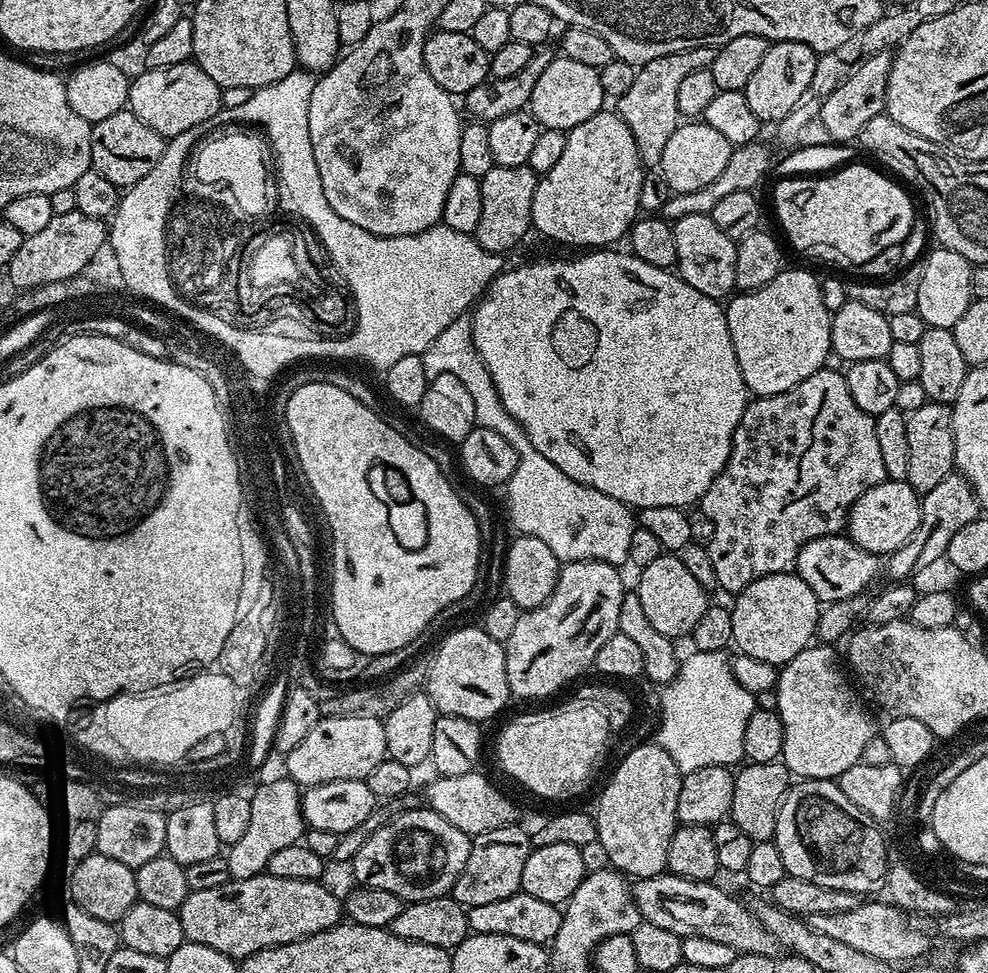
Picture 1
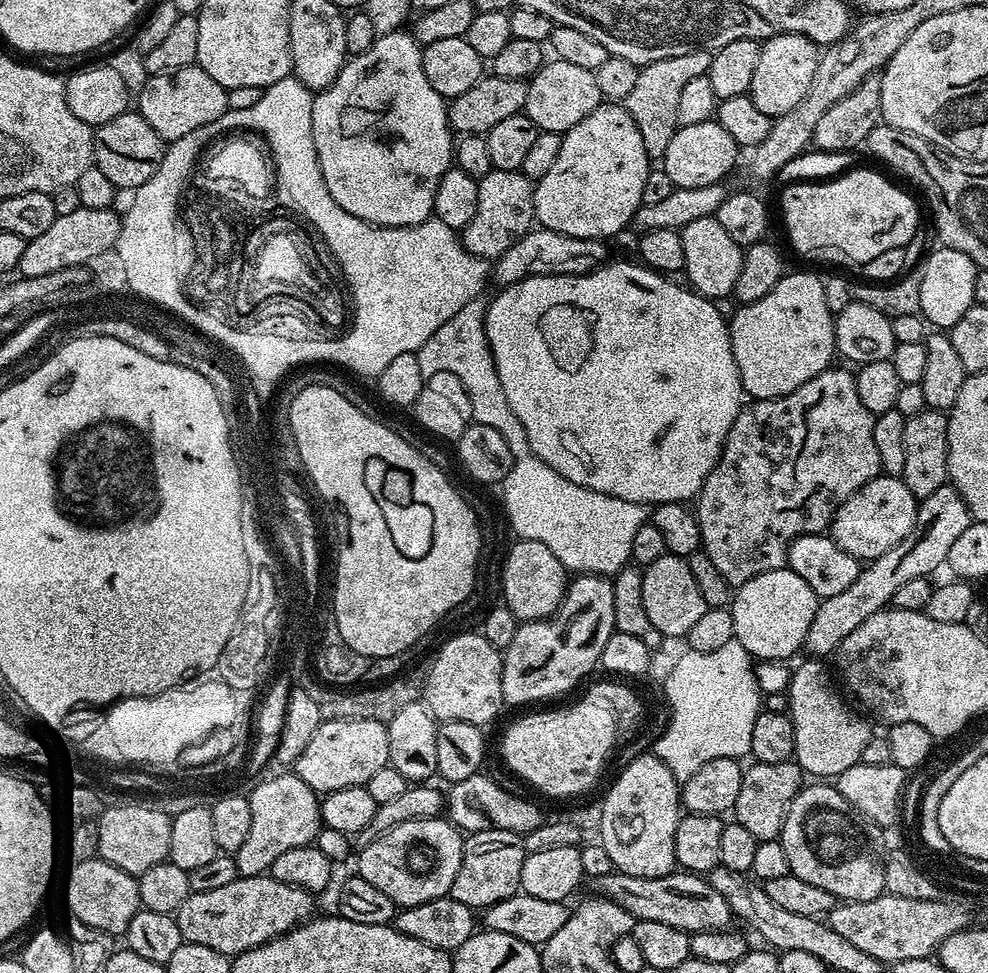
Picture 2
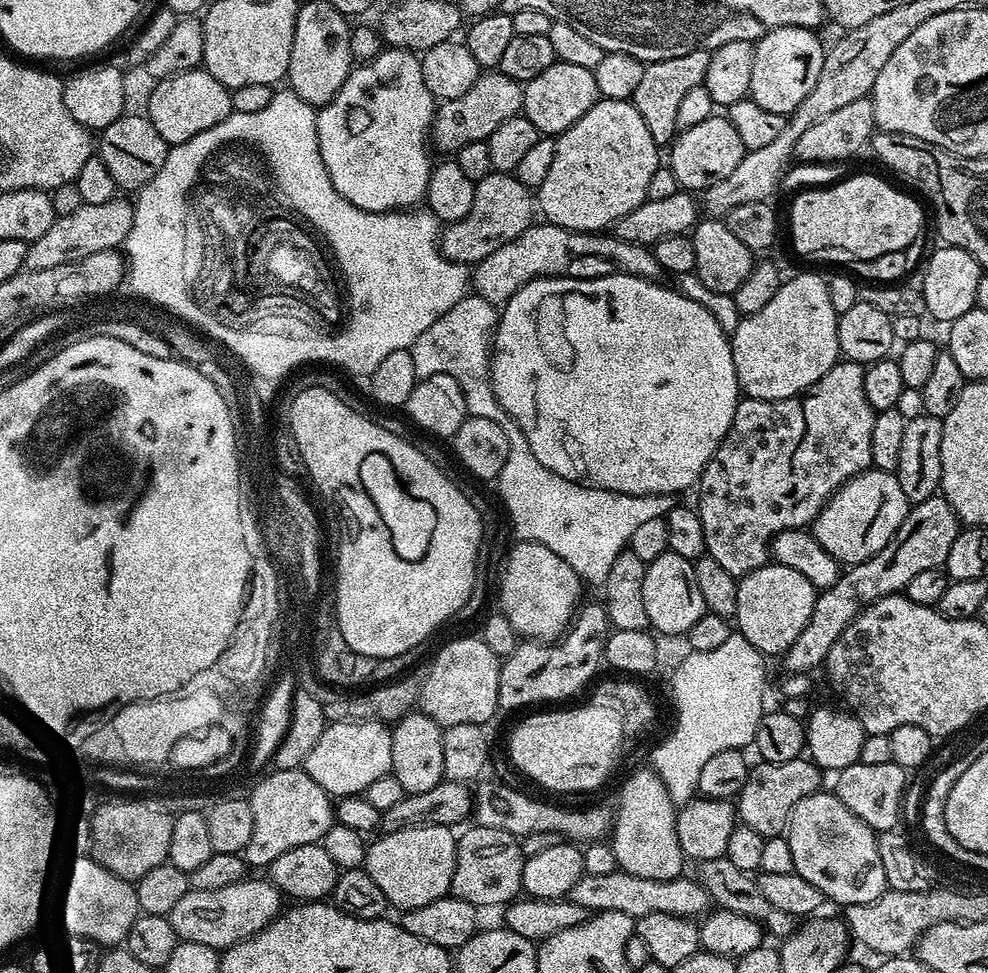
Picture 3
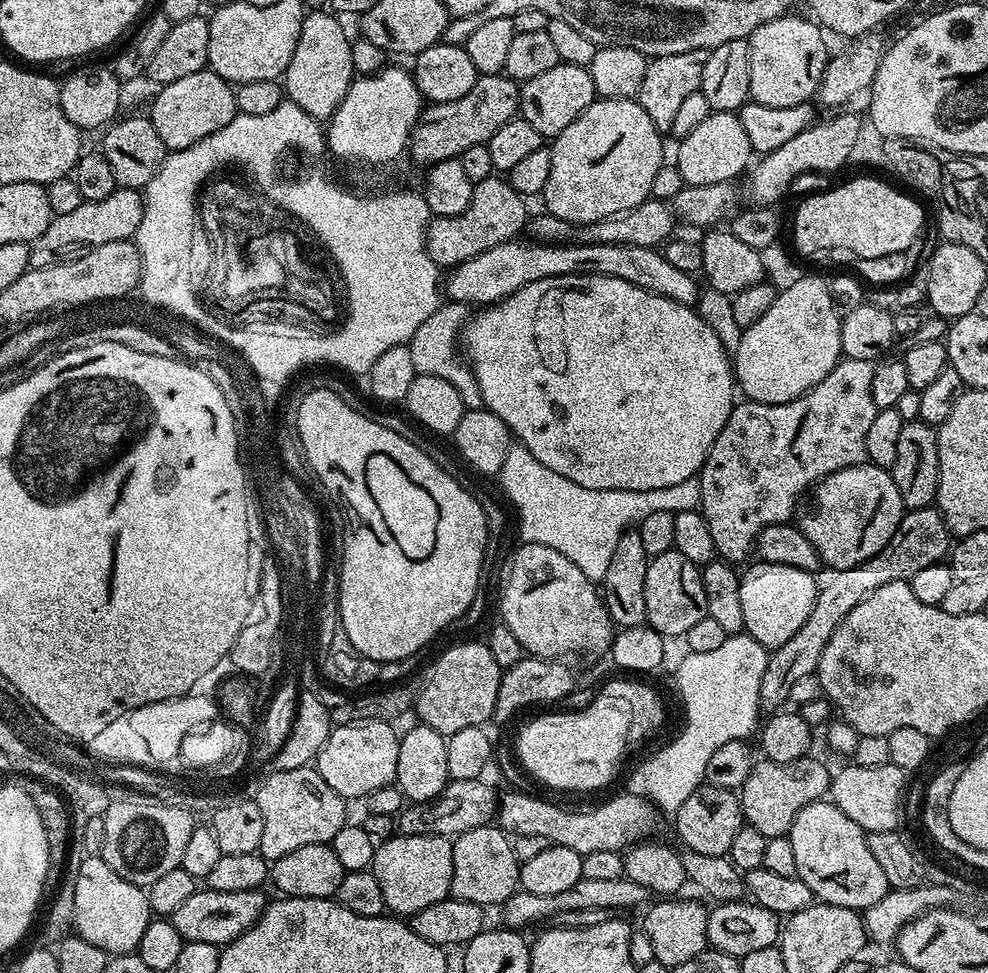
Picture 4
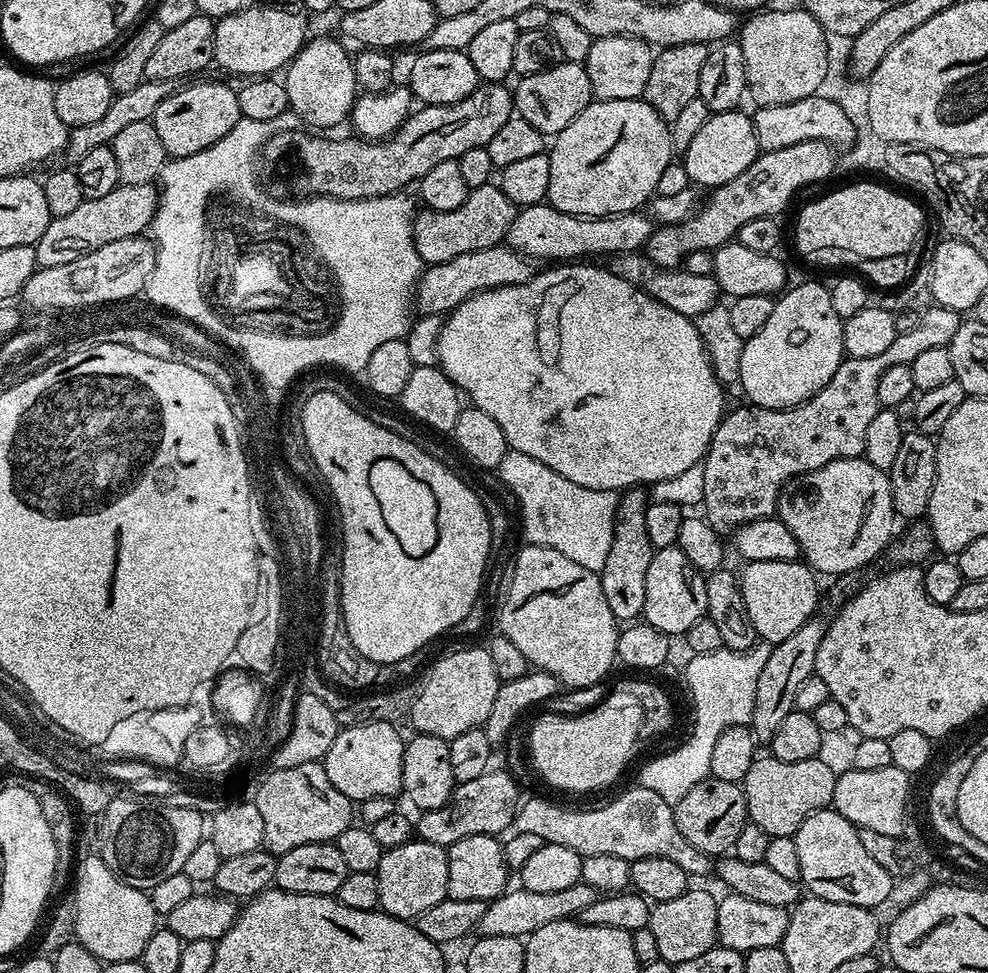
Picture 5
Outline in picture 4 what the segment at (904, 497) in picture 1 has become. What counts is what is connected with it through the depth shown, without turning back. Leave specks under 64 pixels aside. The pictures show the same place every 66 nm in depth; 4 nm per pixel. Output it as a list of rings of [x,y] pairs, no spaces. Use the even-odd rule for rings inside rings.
[[[867,462],[830,474],[815,485],[811,496],[812,516],[801,515],[798,526],[810,538],[821,565],[829,564],[832,570],[858,567],[873,558],[890,542],[906,511],[891,471]]]

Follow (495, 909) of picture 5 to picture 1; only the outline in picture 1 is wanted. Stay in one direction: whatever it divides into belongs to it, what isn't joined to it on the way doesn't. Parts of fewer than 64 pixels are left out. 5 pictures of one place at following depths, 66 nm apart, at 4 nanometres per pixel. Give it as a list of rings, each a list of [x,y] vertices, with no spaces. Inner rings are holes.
[[[661,874],[636,880],[631,889],[643,923],[662,926],[662,930],[670,930],[670,934],[678,934],[681,938],[693,936],[723,942],[738,954],[777,955],[778,945],[774,934],[770,934],[770,930],[758,922],[755,911],[751,907],[747,908],[742,901],[735,900],[726,889],[719,888],[716,882]]]

